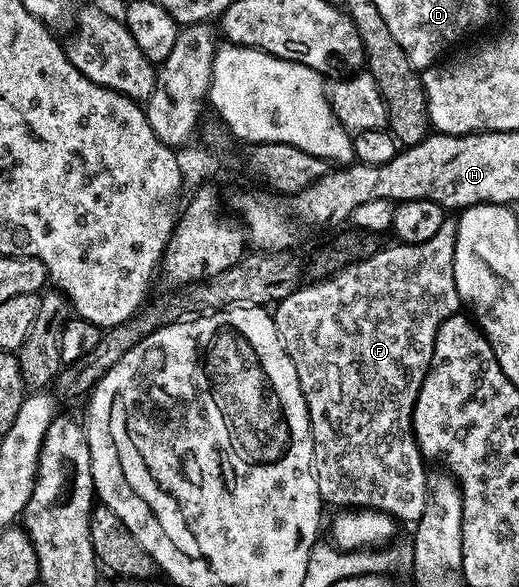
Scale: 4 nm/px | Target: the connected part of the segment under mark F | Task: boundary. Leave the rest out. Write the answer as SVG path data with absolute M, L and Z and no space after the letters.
M445 222L442 230L438 230L438 234L434 234L434 238L414 245L416 280L400 280L399 250L401 251L401 249L399 247L396 247L397 249L381 247L379 250L349 263L340 271L331 273L327 278L317 279L315 281L317 284L312 284L309 288L307 286L297 288L285 300L281 300L275 305L276 329L280 340L284 343L284 349L294 362L294 370L298 370L298 382L302 384L302 394L306 398L308 417L312 427L312 468L316 472L320 498L325 505L340 504L336 506L344 510L373 508L376 512L384 512L400 522L403 520L415 522L422 518L422 510L426 506L426 498L428 497L428 472L426 471L426 461L416 446L416 435L412 433L412 411L416 405L418 390L426 378L428 368L432 365L432 351L440 324L446 318L457 315L462 308L460 295L454 286L455 245L456 225L452 222Z

